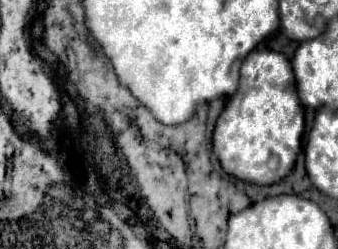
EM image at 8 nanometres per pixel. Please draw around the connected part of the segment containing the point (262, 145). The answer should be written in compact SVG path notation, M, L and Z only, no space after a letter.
M255 48L241 66L237 92L227 100L213 132L213 152L227 174L253 184L273 184L287 176L301 150L303 106L297 98L291 62L285 54Z

